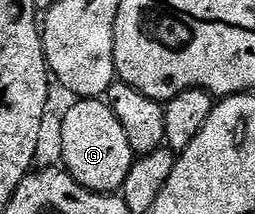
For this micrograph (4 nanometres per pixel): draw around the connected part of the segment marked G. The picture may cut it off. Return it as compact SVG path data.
M85 98L72 101L72 106L63 114L63 123L59 126L59 138L63 141L63 162L68 174L85 188L98 194L110 194L122 191L125 176L134 164L136 155L129 148L129 136L121 128L106 101L98 98Z

